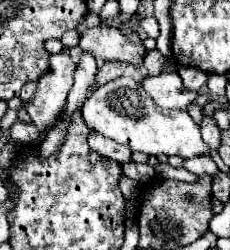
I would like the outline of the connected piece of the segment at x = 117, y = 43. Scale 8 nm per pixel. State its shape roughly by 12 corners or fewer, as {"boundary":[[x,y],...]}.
{"boundary":[[96,26],[84,32],[80,48],[98,62],[134,66],[148,54],[120,30]]}

